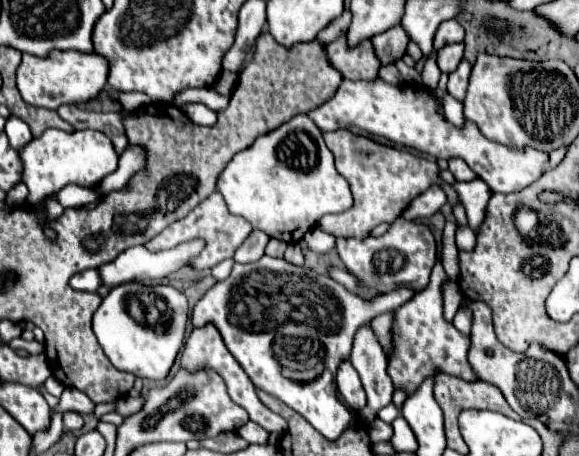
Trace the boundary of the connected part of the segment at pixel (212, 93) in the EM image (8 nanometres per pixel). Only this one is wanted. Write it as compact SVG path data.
M187 88L183 90L183 94L177 96L177 106L183 106L187 102L201 102L213 110L221 110L225 104L229 104L229 96L209 88Z

